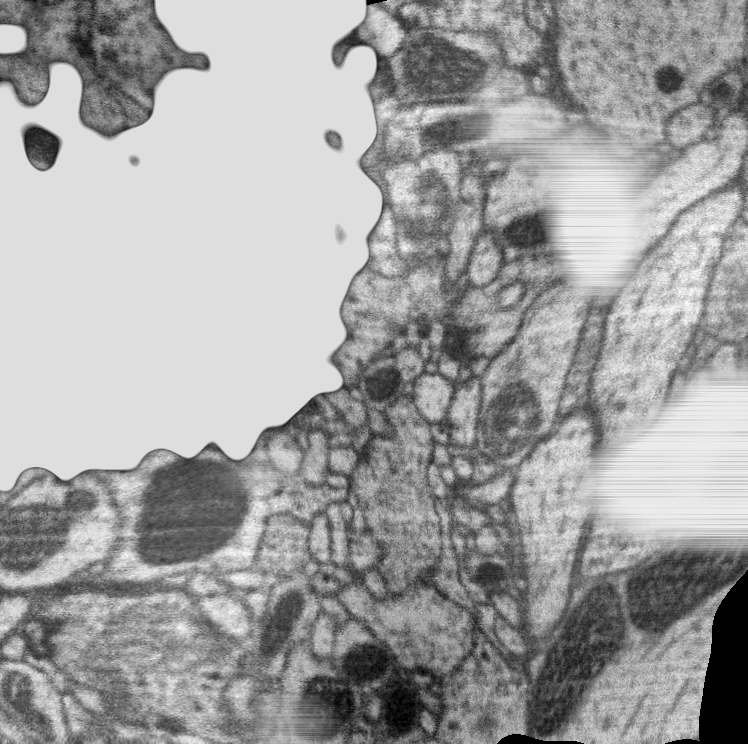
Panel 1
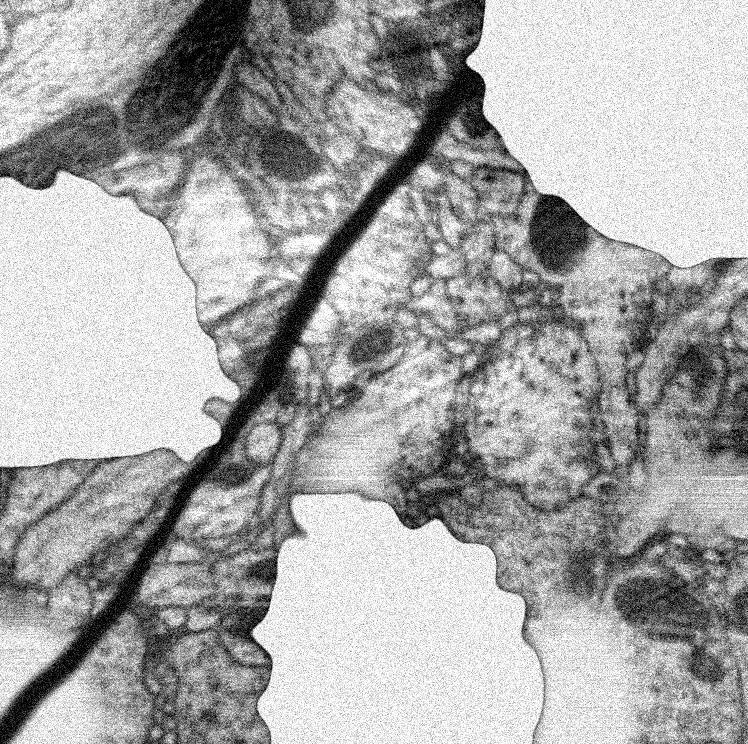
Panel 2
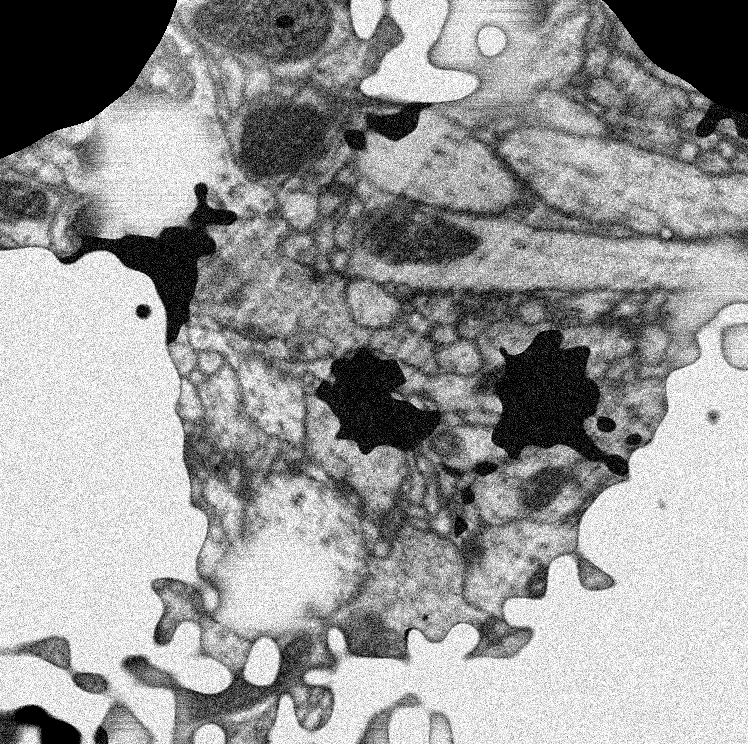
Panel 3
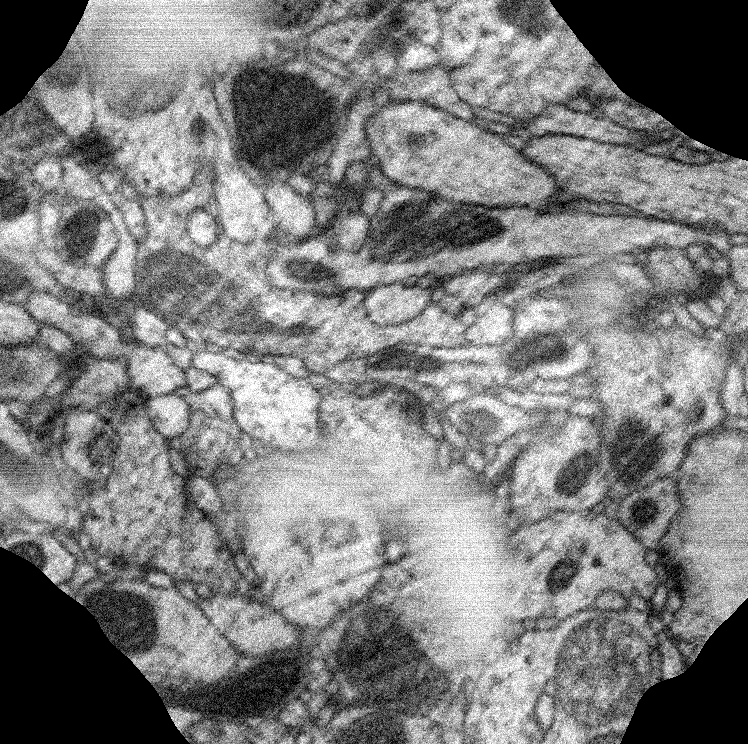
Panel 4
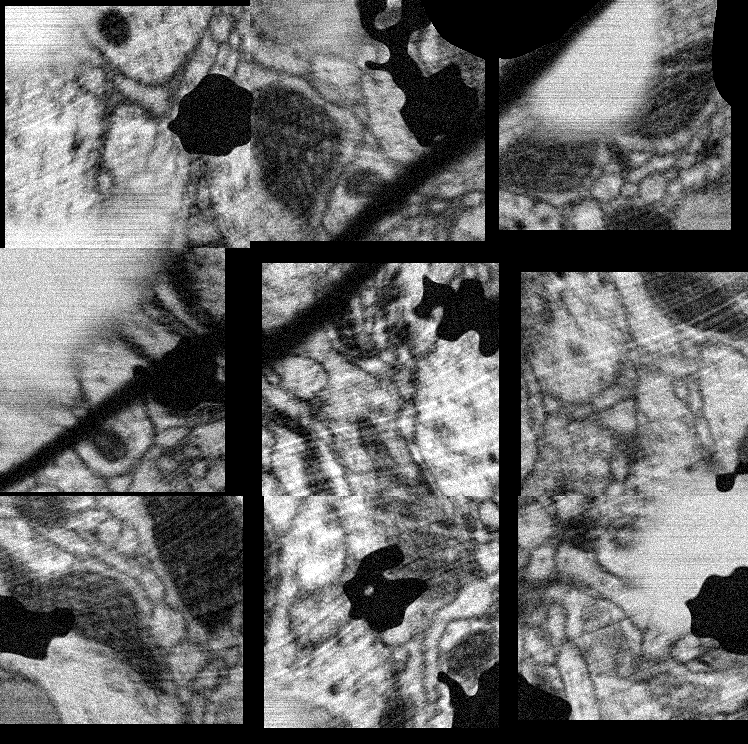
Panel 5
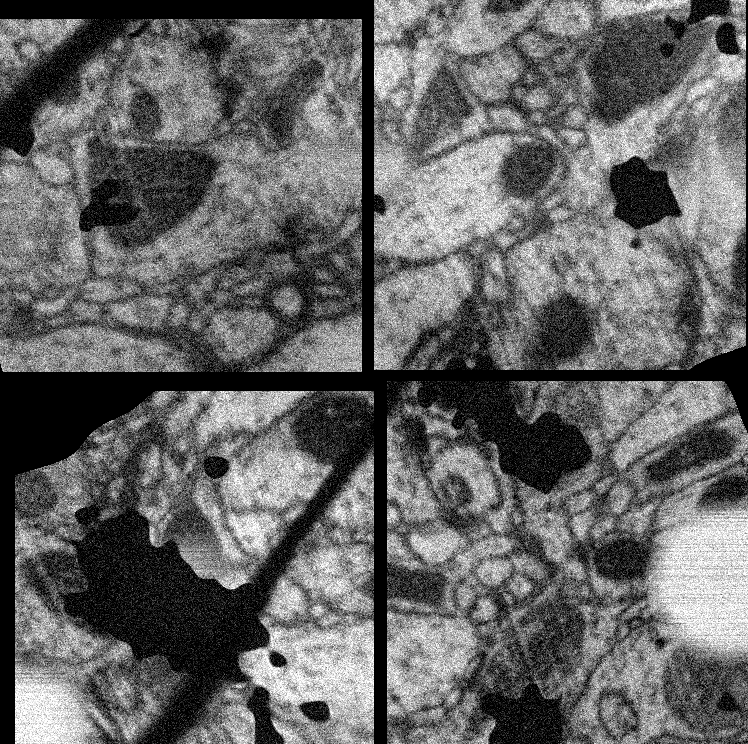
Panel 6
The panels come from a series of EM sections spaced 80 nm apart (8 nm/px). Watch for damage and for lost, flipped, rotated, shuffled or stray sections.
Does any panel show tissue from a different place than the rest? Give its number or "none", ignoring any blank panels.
none

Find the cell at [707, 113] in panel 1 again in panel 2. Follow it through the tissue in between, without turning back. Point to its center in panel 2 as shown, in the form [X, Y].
[67, 607]

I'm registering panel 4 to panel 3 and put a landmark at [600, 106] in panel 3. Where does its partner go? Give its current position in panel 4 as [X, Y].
[598, 114]

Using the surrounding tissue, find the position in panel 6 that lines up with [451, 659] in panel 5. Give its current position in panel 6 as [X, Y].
[628, 579]

